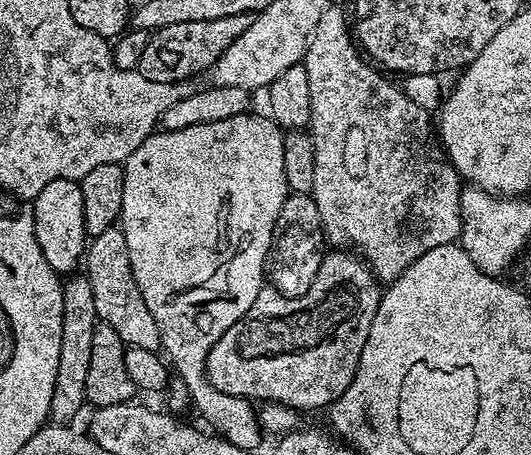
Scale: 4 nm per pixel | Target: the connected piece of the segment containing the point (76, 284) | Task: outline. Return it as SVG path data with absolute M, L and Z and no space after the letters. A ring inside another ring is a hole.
M72 274L63 281L62 350L58 354L58 374L54 378L54 394L50 398L49 417L55 423L67 425L86 408L86 373L90 371L90 349L98 323L94 310L94 290L87 275Z

